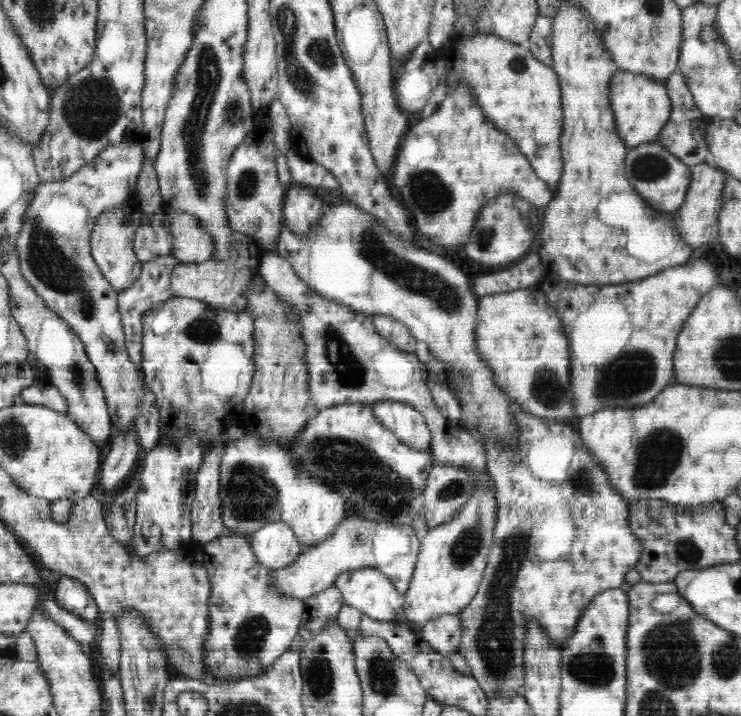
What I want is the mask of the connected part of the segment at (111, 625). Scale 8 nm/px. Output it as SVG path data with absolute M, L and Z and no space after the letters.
M103 613L100 615L100 634L97 643L99 644L102 669L113 676L119 676L120 660L120 633L116 627L114 615Z

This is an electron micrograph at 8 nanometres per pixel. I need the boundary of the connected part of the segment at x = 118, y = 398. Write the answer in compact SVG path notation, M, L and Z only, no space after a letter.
M139 140L113 144L107 146L85 167L66 177L66 180L40 183L34 192L34 200L30 202L26 210L26 218L24 218L24 224L16 242L24 280L36 291L44 304L63 322L66 322L71 331L84 343L86 355L98 373L98 383L104 389L104 397L106 397L106 405L108 405L108 413L110 413L110 421L112 421L115 433L134 430L133 424L139 415L139 400L143 395L144 375L142 375L142 370L129 361L125 332L118 310L118 293L104 278L100 267L91 256L91 232L98 216L123 205L134 203L138 176L142 170L144 158L144 147Z

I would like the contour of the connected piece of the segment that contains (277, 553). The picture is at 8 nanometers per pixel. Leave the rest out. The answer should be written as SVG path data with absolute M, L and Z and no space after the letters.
M276 521L263 524L251 534L252 551L258 557L258 563L268 568L280 569L294 564L304 551L294 535L294 529L286 522Z

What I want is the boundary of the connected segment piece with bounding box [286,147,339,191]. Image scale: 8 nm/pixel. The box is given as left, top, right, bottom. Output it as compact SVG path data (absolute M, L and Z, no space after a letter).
M293 147L287 150L287 163L291 172L291 183L304 185L306 188L338 189L339 183L326 167L304 158Z

